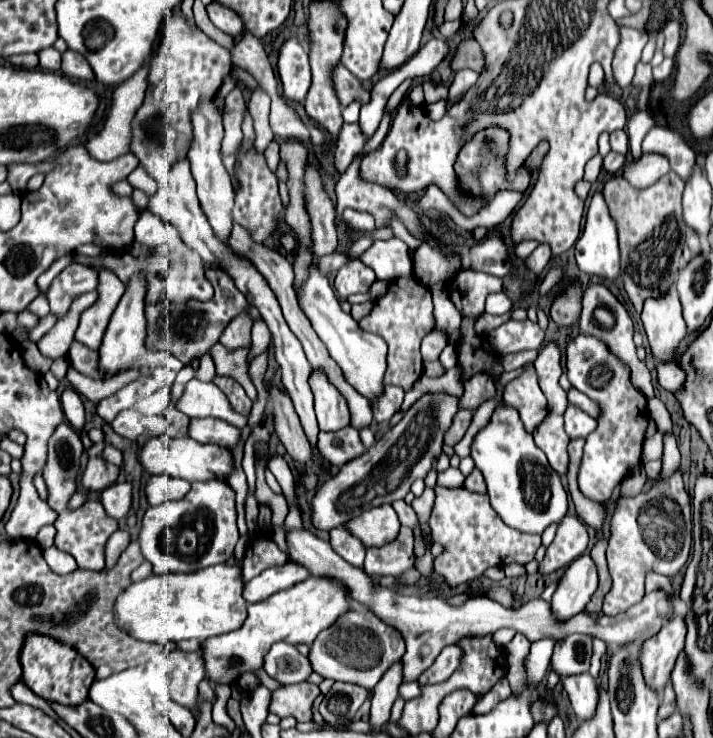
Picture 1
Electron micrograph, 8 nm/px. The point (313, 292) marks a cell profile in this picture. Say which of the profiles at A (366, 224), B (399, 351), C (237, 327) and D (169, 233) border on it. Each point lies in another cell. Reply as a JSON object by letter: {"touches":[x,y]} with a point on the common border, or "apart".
{"A":"apart","B":{"touches":[386,345]},"C":"apart","D":"apart"}

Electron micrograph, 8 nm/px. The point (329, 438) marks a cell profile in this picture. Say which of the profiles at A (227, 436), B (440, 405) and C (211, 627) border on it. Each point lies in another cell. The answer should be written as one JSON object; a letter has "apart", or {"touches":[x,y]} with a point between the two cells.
{"A":"apart","B":{"touches":[355,457]},"C":"apart"}

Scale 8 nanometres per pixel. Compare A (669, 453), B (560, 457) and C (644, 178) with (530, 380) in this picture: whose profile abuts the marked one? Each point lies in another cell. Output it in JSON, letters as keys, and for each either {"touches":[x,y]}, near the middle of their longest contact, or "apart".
{"A":"apart","B":{"touches":[542,421]},"C":"apart"}

